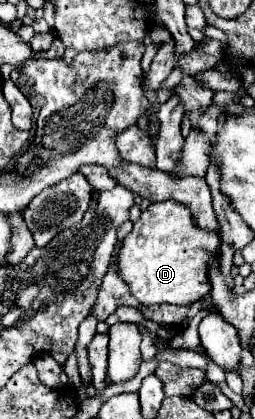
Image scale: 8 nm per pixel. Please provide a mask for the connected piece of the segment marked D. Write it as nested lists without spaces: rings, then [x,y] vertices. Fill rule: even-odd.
[[[166,200],[152,202],[134,222],[134,230],[120,244],[116,268],[140,304],[190,306],[210,292],[206,270],[216,254],[220,254],[220,238],[194,226],[186,206]]]

